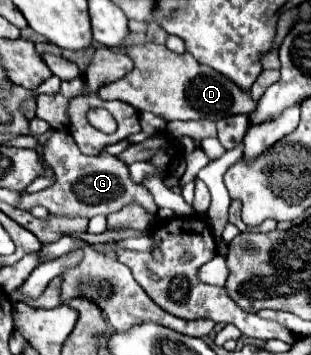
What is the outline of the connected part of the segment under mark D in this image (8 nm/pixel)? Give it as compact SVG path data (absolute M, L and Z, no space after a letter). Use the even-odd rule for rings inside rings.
M127 44L127 56L133 60L133 70L119 82L107 84L99 90L103 100L125 100L139 112L153 112L163 120L219 120L231 114L249 114L255 108L247 90L229 82L223 74L209 66L201 66L193 56L175 54L161 44Z

